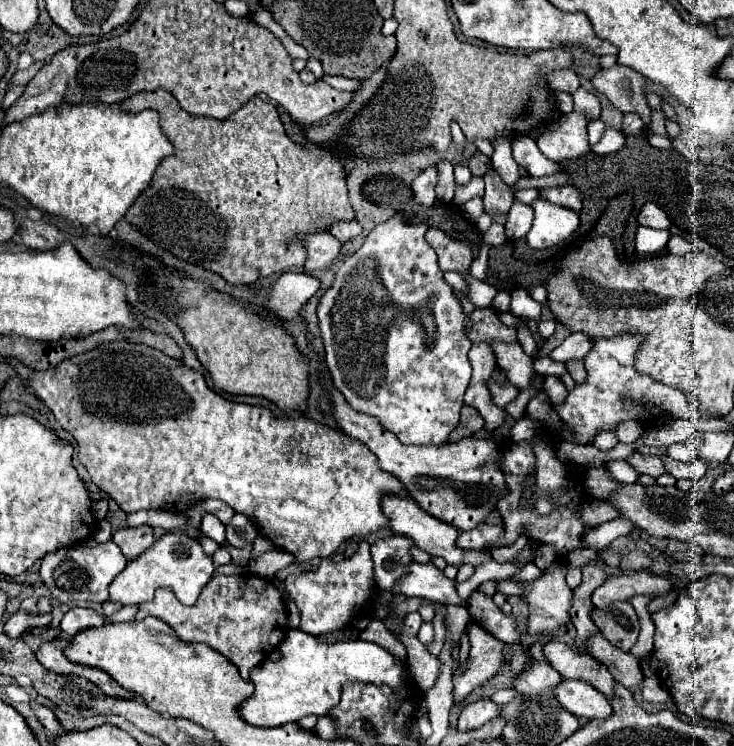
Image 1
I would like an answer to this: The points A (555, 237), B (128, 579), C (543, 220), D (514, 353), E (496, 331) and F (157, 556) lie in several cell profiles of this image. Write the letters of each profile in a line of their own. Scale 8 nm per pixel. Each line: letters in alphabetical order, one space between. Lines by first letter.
A C
B F
D
E

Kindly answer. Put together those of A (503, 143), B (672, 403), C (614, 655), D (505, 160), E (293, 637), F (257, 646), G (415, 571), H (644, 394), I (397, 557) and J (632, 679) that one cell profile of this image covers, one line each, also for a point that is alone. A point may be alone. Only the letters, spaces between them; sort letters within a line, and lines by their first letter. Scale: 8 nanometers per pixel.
A D
B H
C J
E
F
G
I

